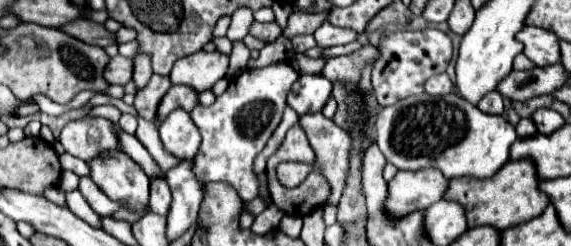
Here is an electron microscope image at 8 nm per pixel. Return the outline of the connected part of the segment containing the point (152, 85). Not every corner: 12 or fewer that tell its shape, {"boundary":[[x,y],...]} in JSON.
{"boundary":[[154,74],[136,94],[134,108],[156,122],[156,108],[170,88],[168,76]]}

